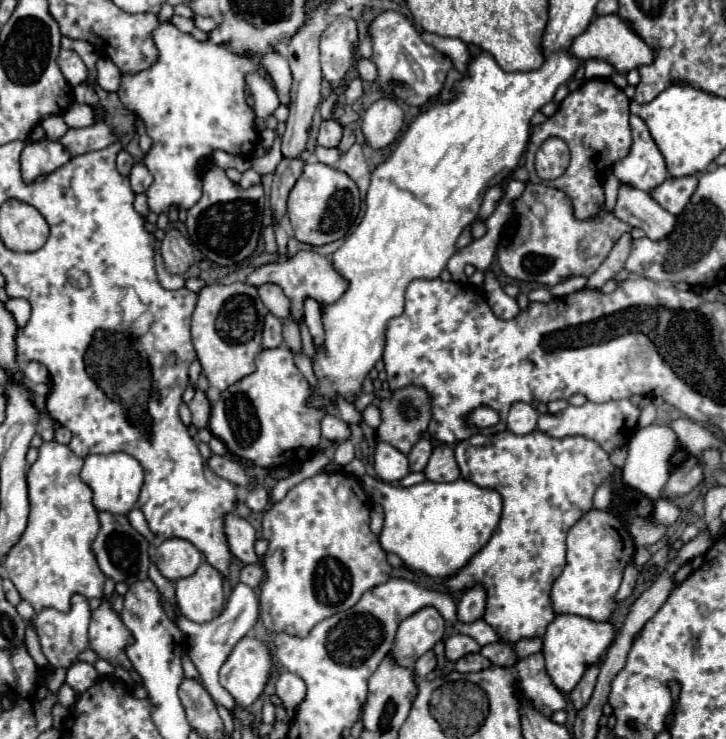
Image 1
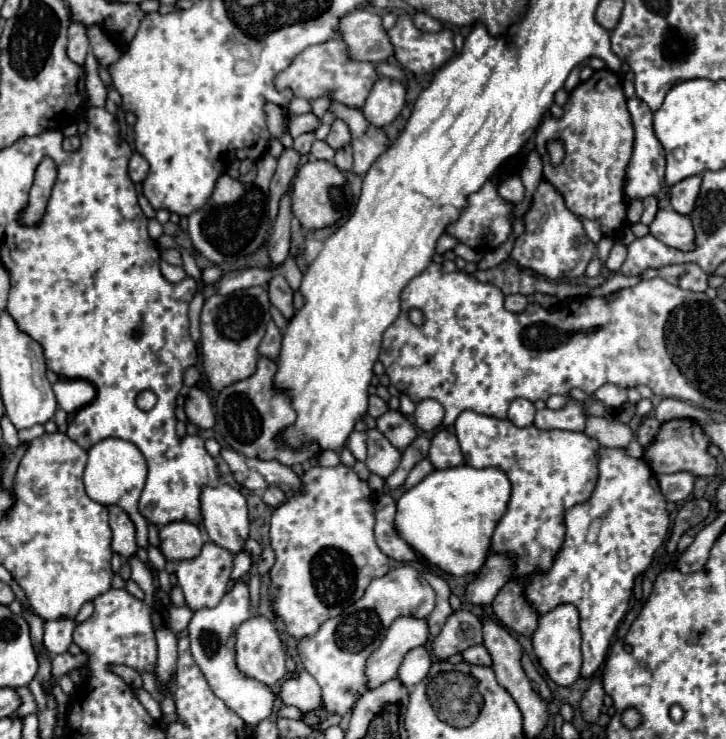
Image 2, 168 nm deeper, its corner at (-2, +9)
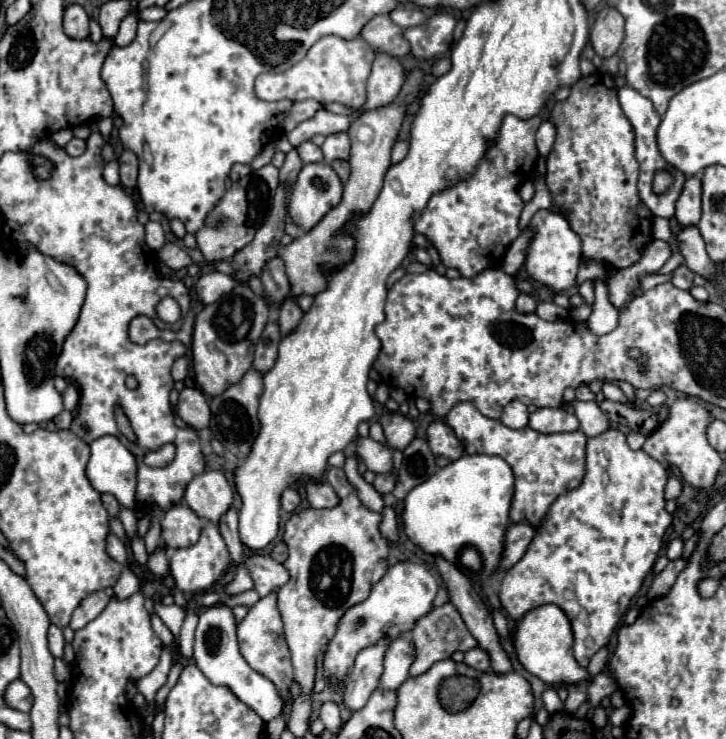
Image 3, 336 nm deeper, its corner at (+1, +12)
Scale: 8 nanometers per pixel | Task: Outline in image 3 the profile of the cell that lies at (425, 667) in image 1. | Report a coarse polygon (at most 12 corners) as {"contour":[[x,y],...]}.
{"contour":[[397,638],[385,654],[381,686],[397,690],[415,660],[411,640]]}

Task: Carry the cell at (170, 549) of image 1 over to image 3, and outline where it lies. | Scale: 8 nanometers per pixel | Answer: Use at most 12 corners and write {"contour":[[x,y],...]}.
{"contour":[[187,504],[163,514],[167,548],[189,548],[199,540],[201,518]]}

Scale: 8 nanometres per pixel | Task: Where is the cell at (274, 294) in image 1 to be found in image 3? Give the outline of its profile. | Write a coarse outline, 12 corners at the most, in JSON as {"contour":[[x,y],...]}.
{"contour":[[293,296],[279,306],[279,326],[283,336],[301,320],[303,310]]}

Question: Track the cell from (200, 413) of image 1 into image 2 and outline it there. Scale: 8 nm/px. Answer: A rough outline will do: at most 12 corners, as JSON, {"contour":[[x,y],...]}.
{"contour":[[190,389],[184,409],[188,421],[212,429],[212,403],[202,389]]}

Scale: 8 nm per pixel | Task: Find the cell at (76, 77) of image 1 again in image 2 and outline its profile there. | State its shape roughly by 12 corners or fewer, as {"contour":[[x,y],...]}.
{"contour":[[72,21],[68,27],[68,55],[84,63],[90,51],[86,27]]}

